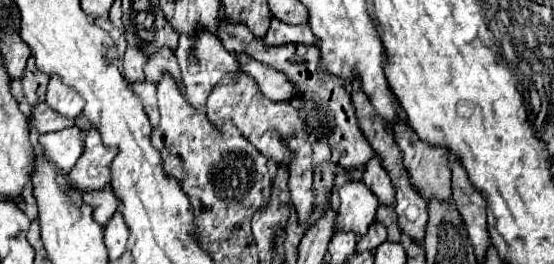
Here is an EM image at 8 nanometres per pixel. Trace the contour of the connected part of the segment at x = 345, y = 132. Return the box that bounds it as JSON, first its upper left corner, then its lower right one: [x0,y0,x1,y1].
[218,17,374,169]

